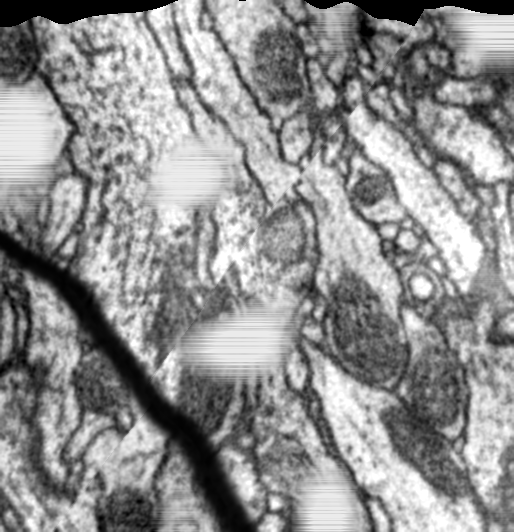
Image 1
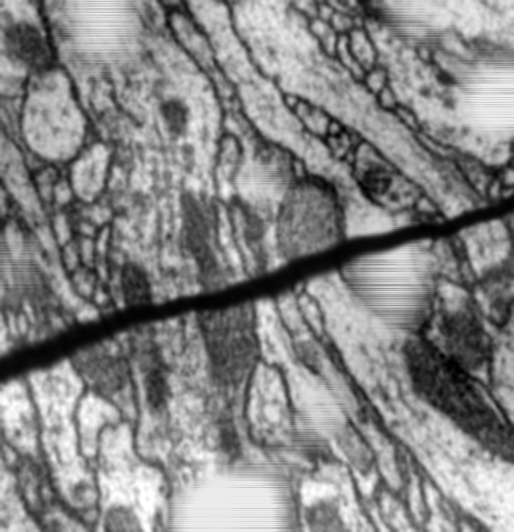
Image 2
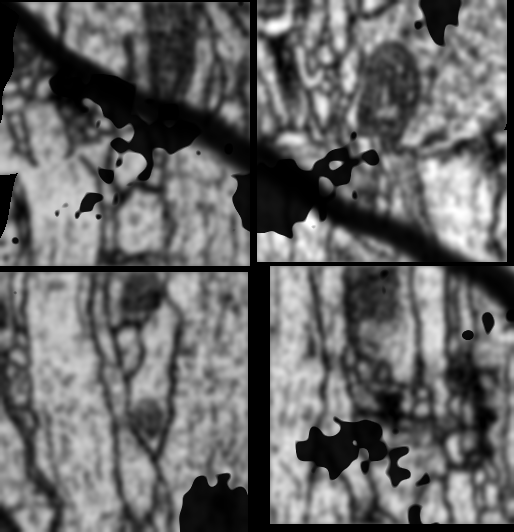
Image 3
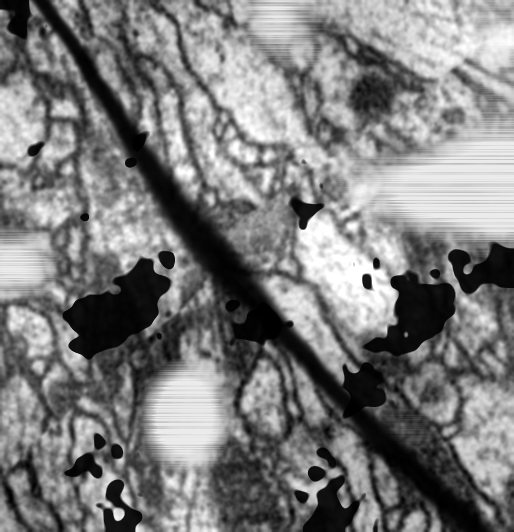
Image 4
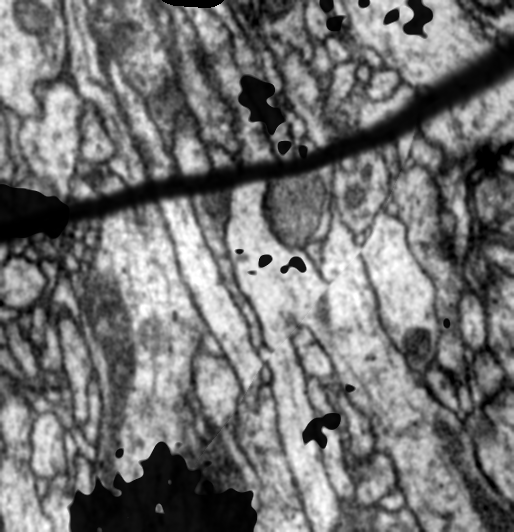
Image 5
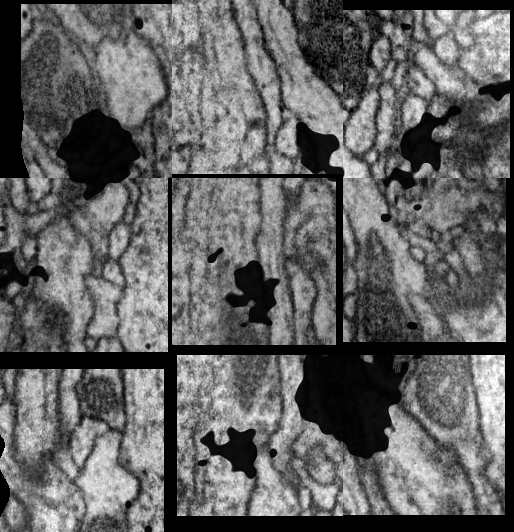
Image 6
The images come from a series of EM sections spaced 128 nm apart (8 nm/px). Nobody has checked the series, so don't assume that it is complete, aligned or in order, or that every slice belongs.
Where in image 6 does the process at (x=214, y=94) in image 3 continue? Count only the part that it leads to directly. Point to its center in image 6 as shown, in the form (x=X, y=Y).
(x=288, y=137)

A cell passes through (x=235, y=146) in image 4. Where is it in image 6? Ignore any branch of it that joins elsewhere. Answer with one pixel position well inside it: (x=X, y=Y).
(x=360, y=133)

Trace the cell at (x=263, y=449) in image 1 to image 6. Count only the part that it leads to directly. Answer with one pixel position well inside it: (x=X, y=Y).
(x=322, y=471)

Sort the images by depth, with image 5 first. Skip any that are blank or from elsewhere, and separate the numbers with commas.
5, 4, 2, 1, 6, 3

